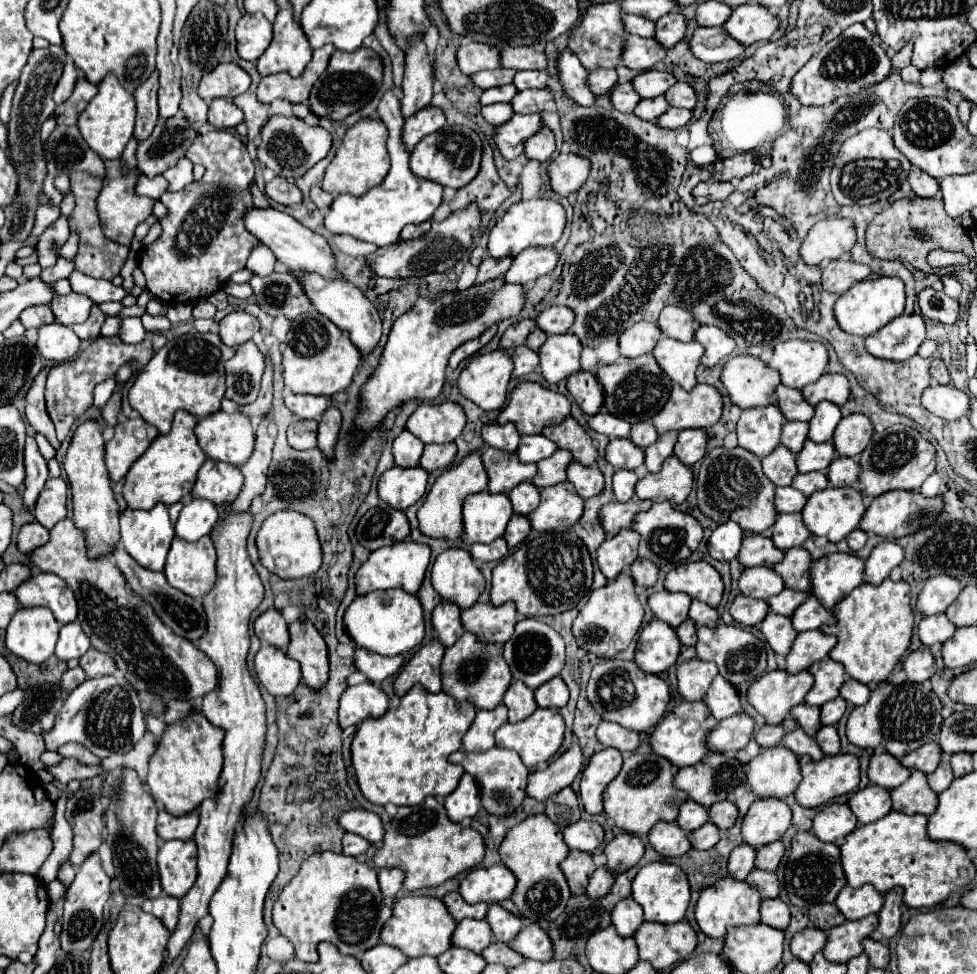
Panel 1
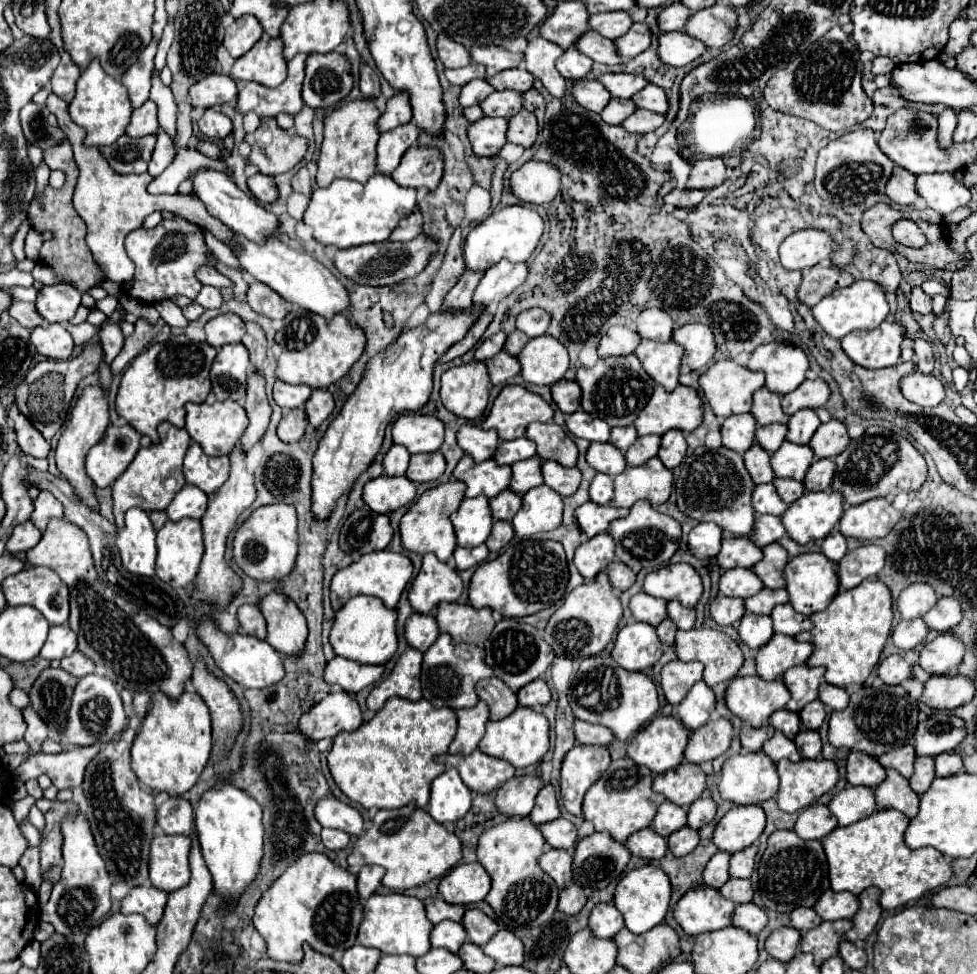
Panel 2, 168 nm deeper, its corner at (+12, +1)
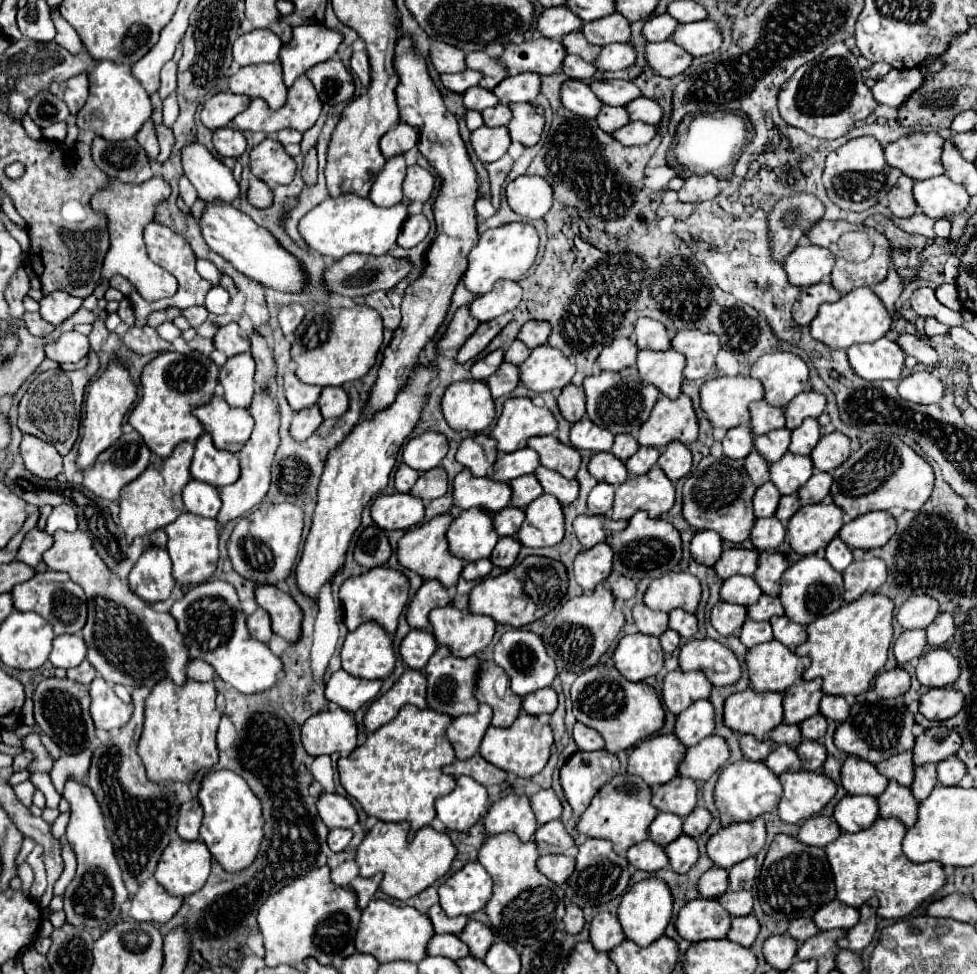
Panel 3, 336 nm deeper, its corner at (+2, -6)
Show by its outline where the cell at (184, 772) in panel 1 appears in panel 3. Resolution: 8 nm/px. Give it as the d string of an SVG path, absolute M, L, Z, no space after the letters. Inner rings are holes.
M170 678L158 682L152 694L146 700L146 720L144 732L138 742L138 754L146 766L146 774L152 782L182 782L190 784L198 770L210 770L218 762L218 748L216 748L216 730L220 724L220 712L214 704L216 688L214 682L194 682L188 680L184 686L176 686Z

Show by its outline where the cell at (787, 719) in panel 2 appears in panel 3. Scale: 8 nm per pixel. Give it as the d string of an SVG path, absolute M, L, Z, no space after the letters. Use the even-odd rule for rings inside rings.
M778 724L776 728L770 730L770 740L776 744L788 744L790 748L796 748L802 742L802 734L800 734L800 726L798 724Z

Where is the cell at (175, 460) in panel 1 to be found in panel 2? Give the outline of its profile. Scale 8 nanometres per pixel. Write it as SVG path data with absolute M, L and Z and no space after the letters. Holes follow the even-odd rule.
M162 423L158 427L158 435L160 435L160 445L150 445L148 449L140 449L134 461L130 463L130 467L112 485L114 517L118 527L124 525L124 513L132 507L138 507L146 513L166 511L174 495L186 485L182 475L182 459L192 442L190 435L186 435L184 429L176 429L170 423Z

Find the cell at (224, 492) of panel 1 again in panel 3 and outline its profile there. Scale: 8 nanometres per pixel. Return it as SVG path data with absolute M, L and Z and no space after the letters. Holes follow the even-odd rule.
M202 434L196 440L196 452L192 458L190 474L194 480L208 482L216 488L224 488L236 482L236 478L240 476L238 456L226 450L216 450L212 438L208 434Z

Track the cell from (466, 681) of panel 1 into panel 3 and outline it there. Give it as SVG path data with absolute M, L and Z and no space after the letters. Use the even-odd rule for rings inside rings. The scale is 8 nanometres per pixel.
M440 646L432 658L426 664L426 678L428 678L428 706L436 712L448 714L448 716L462 716L462 714L474 714L478 710L478 700L474 696L478 672L482 666L480 656L468 656L468 658L456 658L450 654L448 648Z

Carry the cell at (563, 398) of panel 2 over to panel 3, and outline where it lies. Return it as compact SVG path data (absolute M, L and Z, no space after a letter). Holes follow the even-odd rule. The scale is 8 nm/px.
M568 384L562 394L558 396L558 408L562 412L562 416L568 420L568 422L578 422L584 418L586 414L586 406L584 406L584 390L574 386L574 384Z

